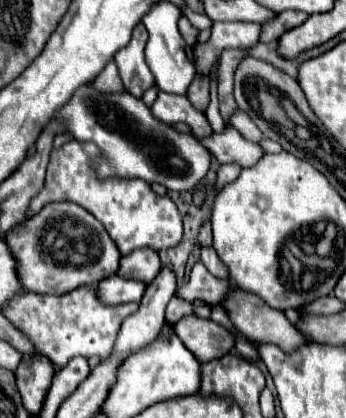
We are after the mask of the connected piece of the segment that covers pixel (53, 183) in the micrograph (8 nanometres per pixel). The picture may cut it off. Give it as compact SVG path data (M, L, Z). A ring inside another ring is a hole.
M70 140L62 148L52 150L46 172L46 184L40 194L30 200L28 210L36 214L48 202L74 202L86 208L94 218L104 224L106 232L116 242L122 256L138 248L152 248L160 252L178 246L184 236L184 224L174 200L168 194L158 196L150 188L150 184L140 178L98 178L98 172L94 170L96 156L102 156L102 150L98 146L94 146L92 142L78 140Z

